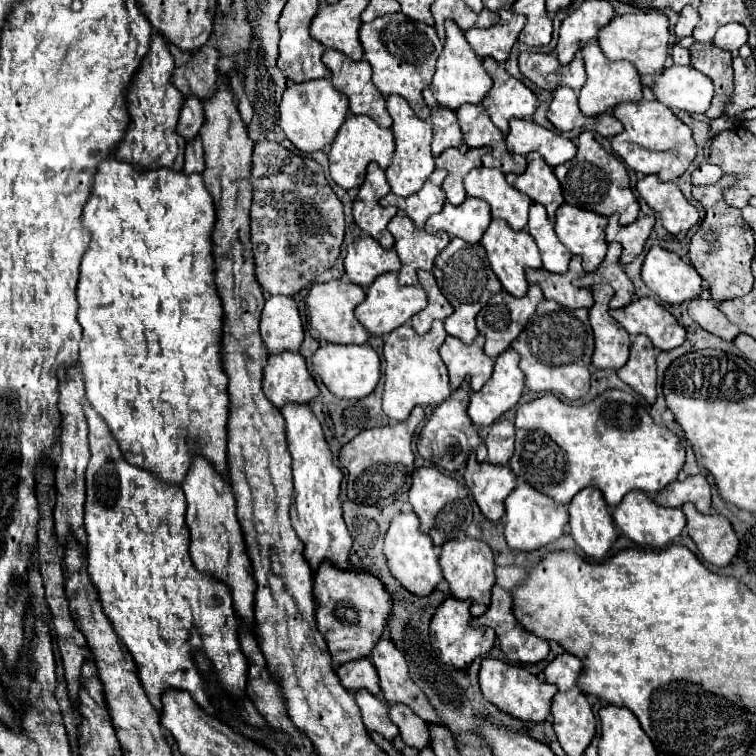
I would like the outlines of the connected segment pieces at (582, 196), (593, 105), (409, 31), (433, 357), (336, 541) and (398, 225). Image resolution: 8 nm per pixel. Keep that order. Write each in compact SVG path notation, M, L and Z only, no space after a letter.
M582 132L578 136L578 154L566 162L554 168L554 174L558 176L560 184L562 184L562 192L564 198L570 206L578 206L582 210L592 210L596 214L602 216L610 216L614 212L620 214L620 224L632 224L638 218L640 206L636 196L630 190L630 180L628 180L628 172L624 168L624 164L614 156L608 154L590 132Z
M596 42L586 44L586 46L580 50L580 54L582 54L582 58L584 58L586 74L588 74L588 80L586 80L586 84L582 86L582 90L580 90L580 94L578 94L578 104L580 104L580 110L582 110L584 116L598 116L598 114L608 112L608 110L614 108L616 104L642 100L640 74L634 70L634 66L632 66L630 62L626 62L626 60L608 62Z
M394 12L390 16L376 18L370 24L360 26L360 42L364 46L364 58L370 62L374 74L372 82L374 86L384 94L398 94L416 112L418 118L426 120L430 116L430 110L422 98L422 90L430 86L436 58L442 52L442 44L436 36L434 26L420 24L416 20L410 20L402 12Z
M438 320L426 334L414 332L410 324L402 324L394 332L388 334L384 342L384 358L386 358L386 382L384 382L384 396L382 408L388 418L392 420L406 420L414 406L438 406L444 402L452 388L448 384L448 370L438 354L440 344L446 338L444 322Z
M286 404L282 410L286 420L286 442L288 452L292 456L292 472L294 472L294 506L300 518L300 528L294 528L298 538L304 544L304 558L308 566L318 570L318 566L328 560L338 568L348 566L352 538L342 518L342 506L338 500L340 482L344 478L342 470L334 466L332 452L324 440L322 426L306 404Z
M396 214L388 224L390 234L396 238L396 252L400 256L402 268L398 272L400 284L418 284L416 270L432 270L434 258L450 242L446 232L428 234L416 228L406 214Z

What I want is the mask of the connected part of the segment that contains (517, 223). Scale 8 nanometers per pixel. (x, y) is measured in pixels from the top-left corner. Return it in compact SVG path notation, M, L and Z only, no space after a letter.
M480 166L470 170L464 178L464 190L468 196L486 200L492 218L506 220L512 230L524 230L528 224L530 198L512 188L498 168Z

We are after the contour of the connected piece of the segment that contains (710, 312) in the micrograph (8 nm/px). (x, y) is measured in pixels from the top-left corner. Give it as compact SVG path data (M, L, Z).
M696 298L688 304L688 314L690 318L702 326L706 332L720 336L724 340L732 340L734 336L738 336L738 326L734 326L722 312L720 308L712 302L712 300L702 300Z

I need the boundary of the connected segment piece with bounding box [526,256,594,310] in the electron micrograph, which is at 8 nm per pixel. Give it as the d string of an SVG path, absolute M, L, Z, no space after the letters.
M572 256L570 270L566 274L552 274L544 268L540 270L526 270L528 284L536 284L542 288L544 298L556 300L564 308L592 308L594 298L592 292L586 288L578 288L572 284L574 278L582 278L582 258Z

